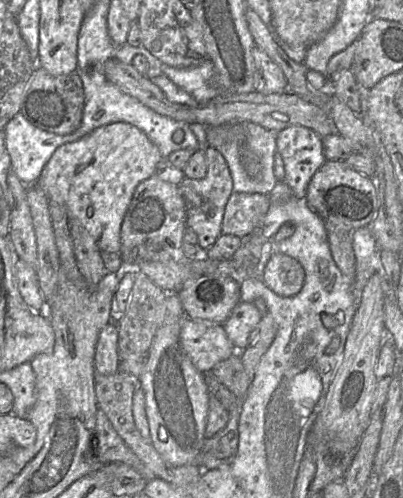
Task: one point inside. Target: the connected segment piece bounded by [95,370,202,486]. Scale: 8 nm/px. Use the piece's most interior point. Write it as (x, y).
(114, 393)

